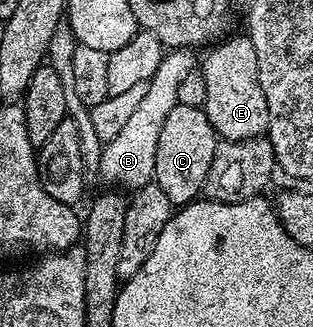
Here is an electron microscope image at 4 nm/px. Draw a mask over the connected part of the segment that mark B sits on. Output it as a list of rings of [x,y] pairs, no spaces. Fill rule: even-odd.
[[[174,48],[163,53],[160,68],[156,68],[150,81],[146,83],[144,100],[140,100],[136,112],[132,112],[132,117],[124,123],[124,128],[120,128],[120,132],[116,132],[116,136],[112,136],[112,140],[102,147],[96,174],[106,181],[107,187],[133,192],[147,186],[153,179],[156,168],[156,140],[160,140],[160,128],[168,112],[172,112],[172,108],[178,105],[180,80],[184,80],[184,76],[196,68],[194,54],[195,51],[190,48]]]

